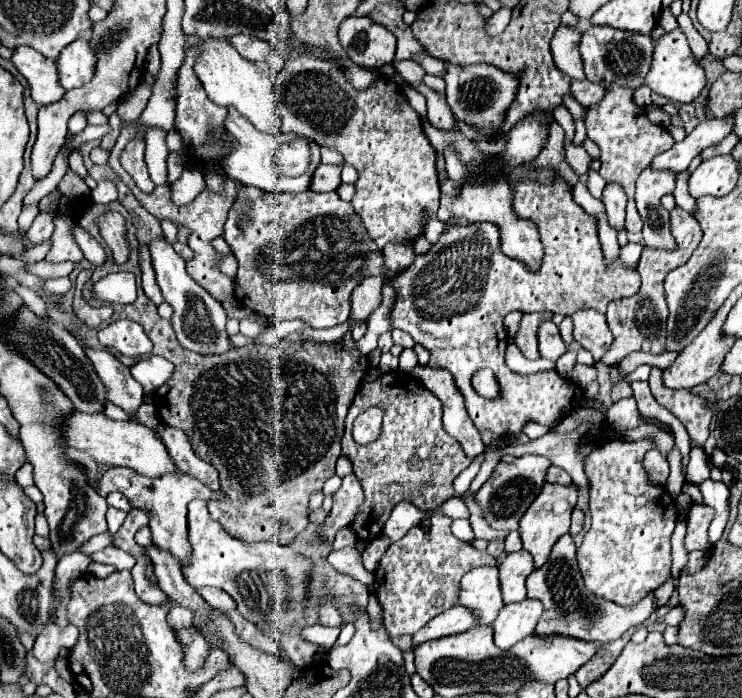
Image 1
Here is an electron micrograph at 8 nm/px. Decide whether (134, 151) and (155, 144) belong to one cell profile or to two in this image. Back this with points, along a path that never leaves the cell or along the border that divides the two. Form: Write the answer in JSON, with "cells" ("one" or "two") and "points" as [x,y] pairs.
{"cells":"two","points":[[145,142],[145,159],[146,164],[148,165],[148,172],[150,172],[150,178],[152,179],[152,182],[156,184],[157,187]]}

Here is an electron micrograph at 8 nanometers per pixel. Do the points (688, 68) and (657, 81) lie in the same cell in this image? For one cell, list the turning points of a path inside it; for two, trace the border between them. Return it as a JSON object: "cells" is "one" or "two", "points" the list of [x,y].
{"cells":"one","points":[[676,79]]}

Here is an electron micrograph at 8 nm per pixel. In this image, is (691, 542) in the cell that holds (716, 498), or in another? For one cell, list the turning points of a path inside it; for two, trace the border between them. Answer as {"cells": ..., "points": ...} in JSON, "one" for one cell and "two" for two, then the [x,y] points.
{"cells":"two","points":[[704,504],[711,506],[711,509],[715,512],[714,519],[712,520],[712,523],[710,524],[708,530],[708,550]]}

